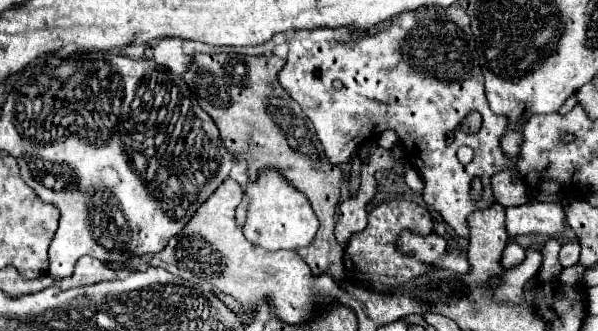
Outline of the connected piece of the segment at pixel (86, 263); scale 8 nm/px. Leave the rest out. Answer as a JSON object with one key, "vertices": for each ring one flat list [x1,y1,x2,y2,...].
{"vertices":[[82,256,76,262,74,274,66,280,60,280,60,288,70,290,70,288,76,288,76,286,96,284,96,282,102,282,102,280,114,280,114,278,118,278,118,272,120,272,120,268,116,268,116,266,100,262,92,256]]}

